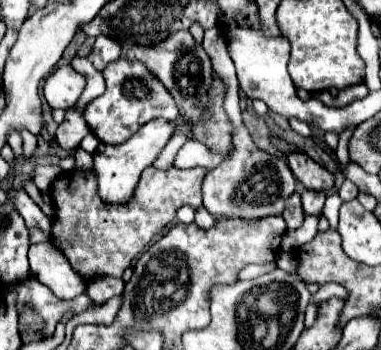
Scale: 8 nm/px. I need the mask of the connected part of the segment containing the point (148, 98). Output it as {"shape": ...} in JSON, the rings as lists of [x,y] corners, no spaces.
{"shape":[[[118,58],[110,62],[104,70],[106,80],[106,92],[98,98],[94,98],[84,108],[84,118],[92,130],[92,134],[104,142],[104,144],[122,144],[130,138],[132,132],[138,132],[140,126],[150,122],[152,118],[164,116],[168,120],[174,120],[180,110],[176,102],[172,100],[170,92],[164,88],[164,84],[142,64],[136,60]]]}

